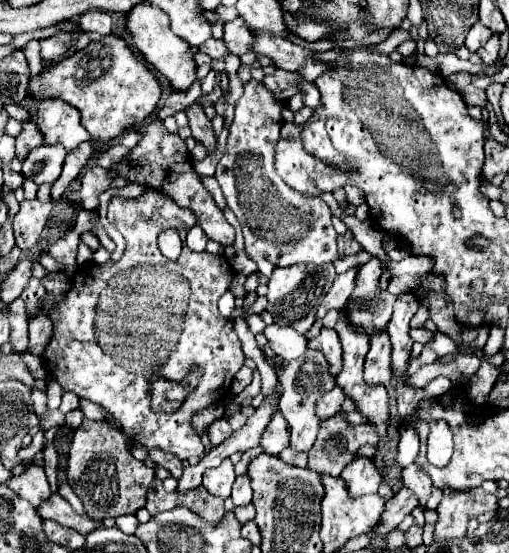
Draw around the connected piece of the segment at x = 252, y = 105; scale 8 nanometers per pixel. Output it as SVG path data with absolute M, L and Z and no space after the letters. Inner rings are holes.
M251 79L236 106L226 152L216 166L214 178L220 182L230 210L236 214L244 238L246 254L258 264L262 274L272 274L278 266L324 264L344 258L336 248L336 230L330 222L330 208L320 196L294 192L274 168L274 146L282 128L282 102L274 100L262 82Z

